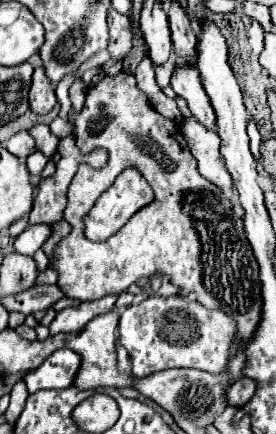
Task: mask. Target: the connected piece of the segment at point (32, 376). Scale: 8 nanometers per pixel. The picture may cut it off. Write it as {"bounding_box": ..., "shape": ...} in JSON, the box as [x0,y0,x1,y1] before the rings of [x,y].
{"bounding_box":[24,349,80,393],"shape":[[[58,349],[38,369],[24,377],[28,393],[36,393],[38,389],[66,389],[74,383],[78,369],[80,355],[72,349]]]}

